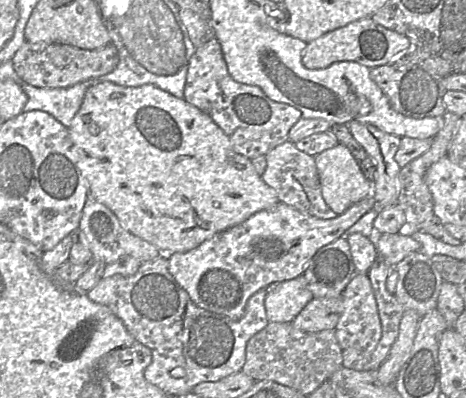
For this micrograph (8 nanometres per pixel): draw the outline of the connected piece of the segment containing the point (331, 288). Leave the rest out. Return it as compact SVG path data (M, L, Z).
M346 238L322 247L310 260L302 276L314 298L334 298L356 274L356 269Z

